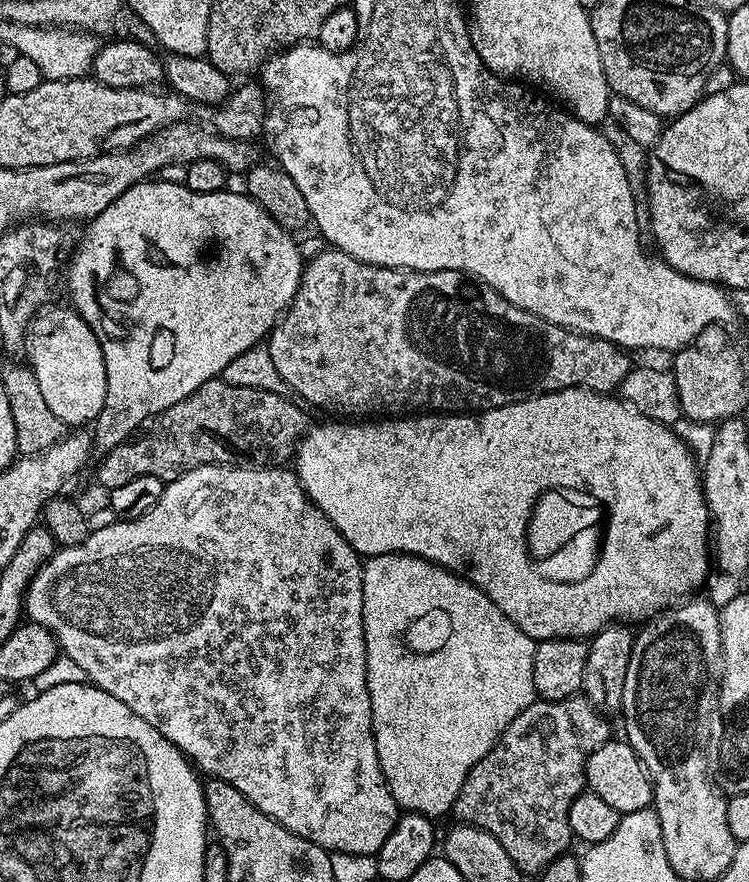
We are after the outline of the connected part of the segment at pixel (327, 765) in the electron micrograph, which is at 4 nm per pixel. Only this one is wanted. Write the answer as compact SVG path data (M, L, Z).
M200 464L194 470L182 474L176 480L167 481L162 490L162 498L146 514L142 514L136 520L117 520L115 524L106 526L102 530L94 530L88 533L88 537L80 545L70 546L69 548L57 547L52 556L34 574L34 578L28 583L28 591L24 594L23 611L27 619L33 624L49 628L52 635L56 638L59 651L64 652L85 672L87 679L95 684L97 688L106 690L106 694L114 694L138 718L146 718L162 738L166 738L173 744L179 752L184 753L189 761L201 773L209 772L209 777L226 782L234 786L247 798L254 807L262 810L274 822L281 824L286 830L290 830L294 835L306 838L318 846L322 846L330 854L344 853L346 855L368 855L375 857L376 851L386 842L390 833L396 830L396 824L400 821L402 809L392 797L392 792L388 789L388 783L384 781L384 775L380 769L380 763L376 757L376 739L372 733L372 707L370 706L370 694L368 693L368 683L366 682L366 642L364 641L364 623L362 622L362 570L364 565L361 557L356 555L356 551L342 538L342 534L318 510L318 506L309 500L304 492L300 479L297 478L295 471L289 470L284 466L233 466L231 464Z

